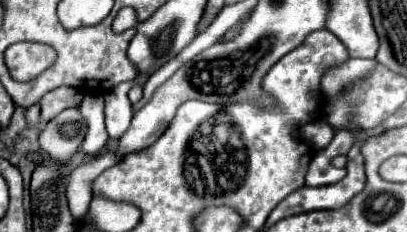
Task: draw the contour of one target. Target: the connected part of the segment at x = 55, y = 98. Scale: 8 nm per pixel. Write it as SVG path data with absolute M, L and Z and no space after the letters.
M55 88L41 98L41 118L49 122L65 108L79 108L83 102L83 92L77 88Z

